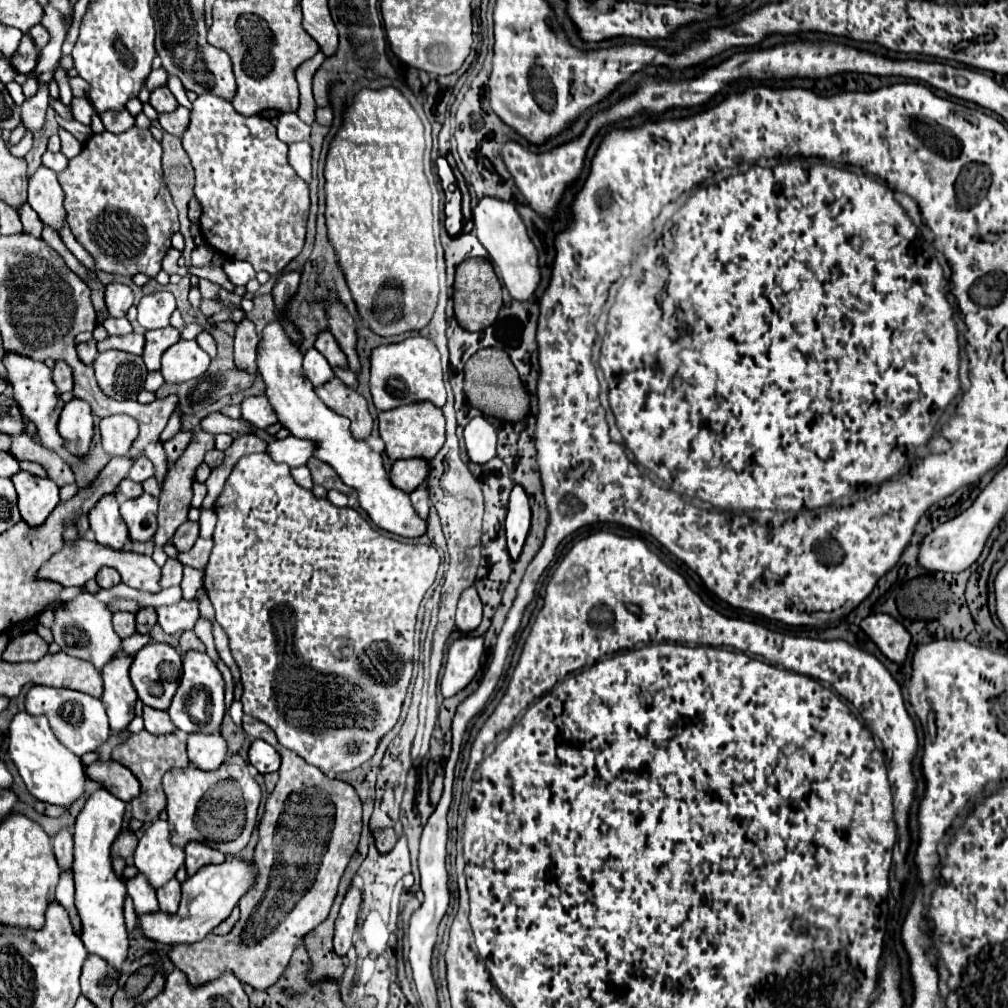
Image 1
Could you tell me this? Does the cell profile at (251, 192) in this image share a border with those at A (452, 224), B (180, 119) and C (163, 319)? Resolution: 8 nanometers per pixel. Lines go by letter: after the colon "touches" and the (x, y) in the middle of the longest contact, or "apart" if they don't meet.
A: apart
B: touches (185, 125)
C: apart

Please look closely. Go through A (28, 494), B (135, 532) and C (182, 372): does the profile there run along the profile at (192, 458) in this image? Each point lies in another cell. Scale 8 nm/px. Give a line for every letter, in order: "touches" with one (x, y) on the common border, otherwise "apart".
A: apart
B: touches (156, 518)
C: apart

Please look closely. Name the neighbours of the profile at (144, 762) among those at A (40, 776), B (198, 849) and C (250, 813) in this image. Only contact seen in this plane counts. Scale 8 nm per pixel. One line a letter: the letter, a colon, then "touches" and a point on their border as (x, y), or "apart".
A: apart
B: apart
C: touches (162, 784)

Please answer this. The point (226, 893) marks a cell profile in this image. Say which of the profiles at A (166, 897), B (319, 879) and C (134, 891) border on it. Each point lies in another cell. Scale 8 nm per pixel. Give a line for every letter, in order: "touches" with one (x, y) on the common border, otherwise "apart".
A: touches (178, 904)
B: touches (250, 884)
C: touches (148, 913)

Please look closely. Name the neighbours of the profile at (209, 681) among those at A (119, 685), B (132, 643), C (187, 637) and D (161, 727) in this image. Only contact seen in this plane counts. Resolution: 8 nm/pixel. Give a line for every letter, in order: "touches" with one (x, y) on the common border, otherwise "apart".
A: apart
B: apart
C: touches (193, 649)
D: touches (171, 720)

